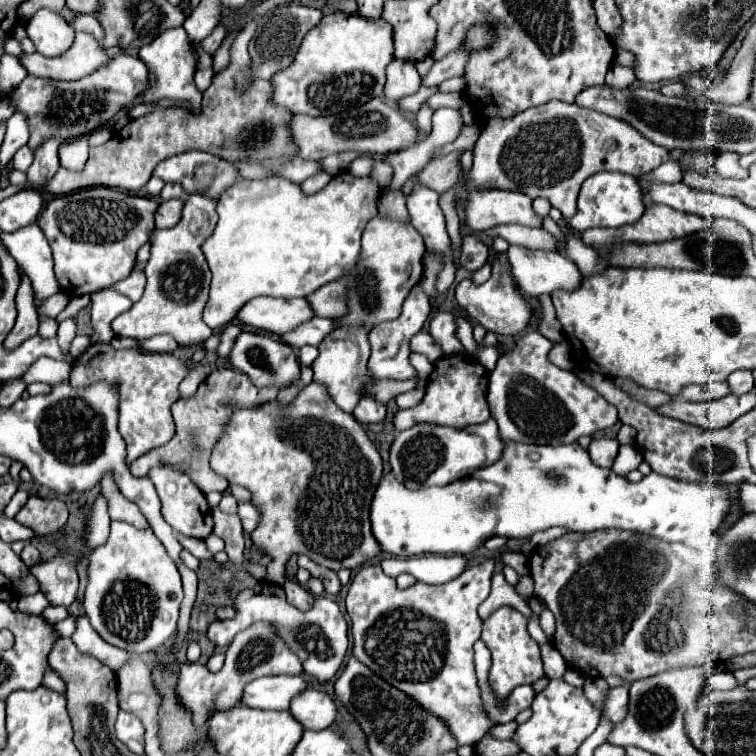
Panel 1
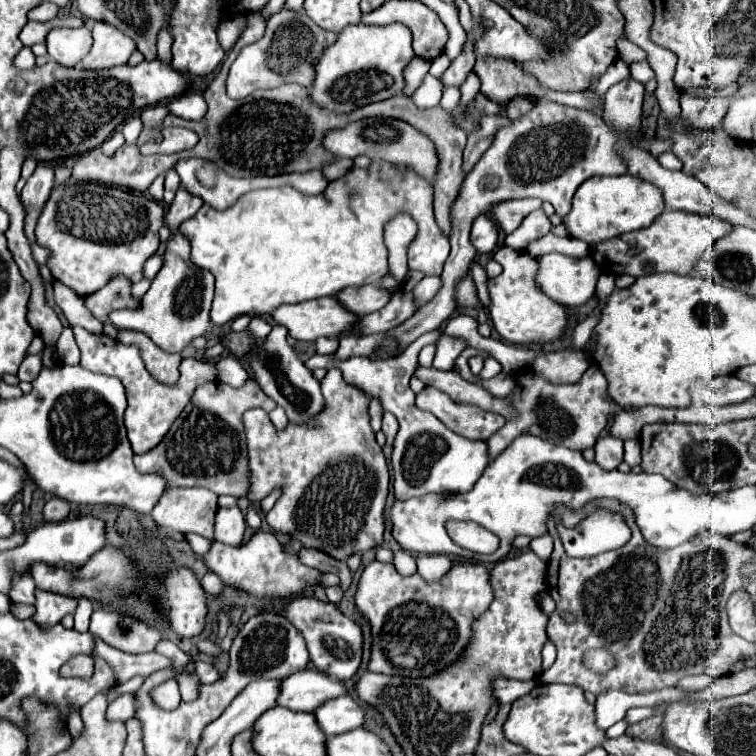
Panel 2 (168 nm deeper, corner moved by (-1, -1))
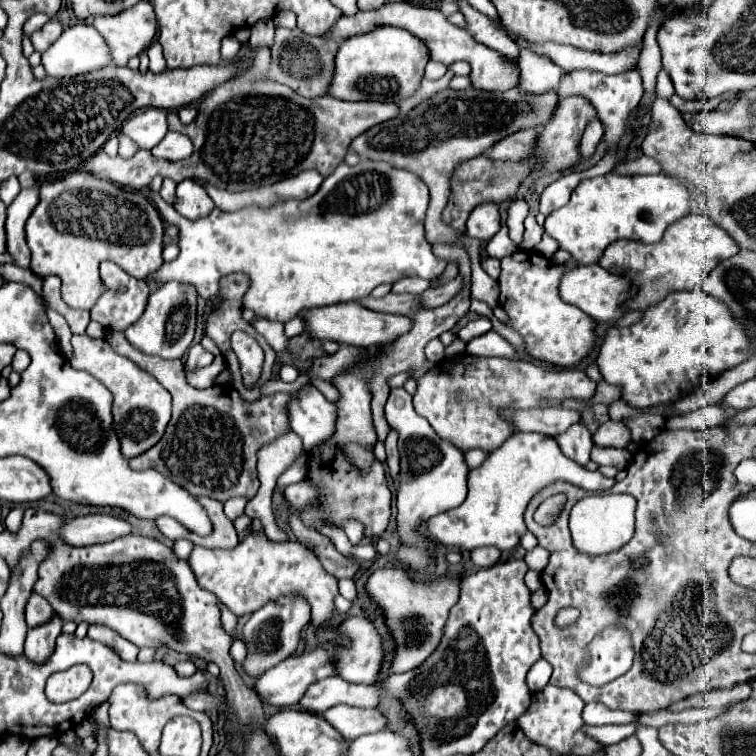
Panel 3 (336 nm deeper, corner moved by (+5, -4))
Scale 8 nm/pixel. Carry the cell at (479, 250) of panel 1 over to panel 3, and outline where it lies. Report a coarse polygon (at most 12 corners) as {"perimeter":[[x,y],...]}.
{"perimeter":[[494,203],[478,205],[466,223],[466,233],[482,243],[500,231]]}

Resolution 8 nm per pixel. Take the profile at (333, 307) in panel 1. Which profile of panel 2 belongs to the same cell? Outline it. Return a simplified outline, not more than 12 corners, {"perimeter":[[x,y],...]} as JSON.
{"perimeter":[[376,284],[346,288],[338,300],[354,314],[384,308],[392,294]]}

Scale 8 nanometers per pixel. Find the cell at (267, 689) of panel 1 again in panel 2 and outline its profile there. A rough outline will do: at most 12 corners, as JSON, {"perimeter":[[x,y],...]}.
{"perimeter":[[306,668],[282,682],[278,704],[314,712],[346,694],[342,680]]}

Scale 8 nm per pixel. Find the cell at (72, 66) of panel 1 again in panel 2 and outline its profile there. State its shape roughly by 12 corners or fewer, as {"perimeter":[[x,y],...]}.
{"perimeter":[[96,22],[94,46],[82,68],[126,64],[136,42],[108,22]]}

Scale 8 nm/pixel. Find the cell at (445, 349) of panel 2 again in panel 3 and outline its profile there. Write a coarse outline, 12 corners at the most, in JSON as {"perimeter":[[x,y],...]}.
{"perimeter":[[494,331],[466,343],[468,355],[518,357],[516,349]]}

